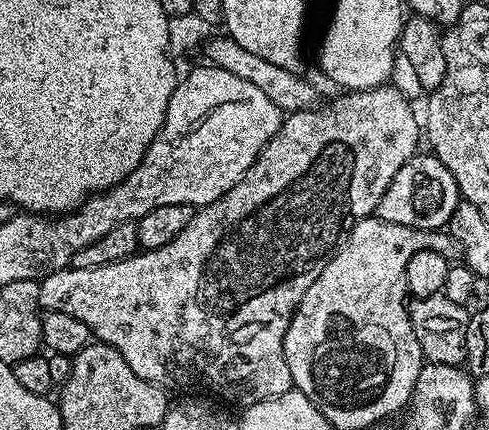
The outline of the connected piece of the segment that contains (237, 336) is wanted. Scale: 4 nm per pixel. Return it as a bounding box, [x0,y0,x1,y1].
[39,84,423,407]

